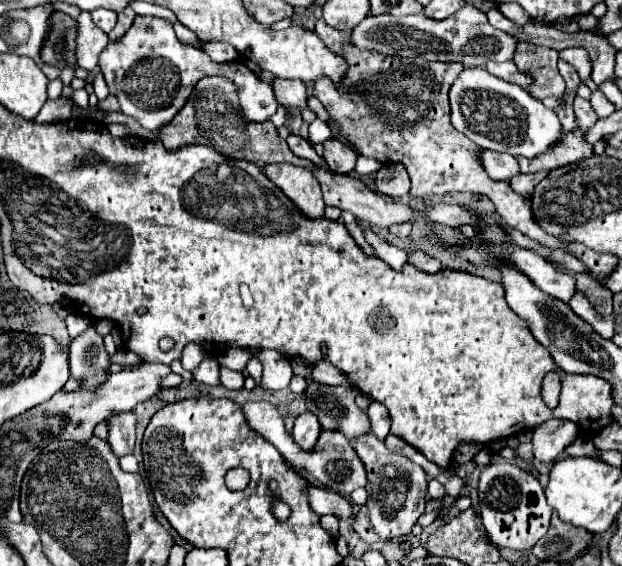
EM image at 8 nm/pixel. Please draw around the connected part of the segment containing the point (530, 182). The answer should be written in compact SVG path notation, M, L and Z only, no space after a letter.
M547 170L535 172L535 174L517 174L517 176L513 176L513 178L509 180L509 184L511 184L511 188L513 188L517 194L521 194L521 196L525 196L525 198L531 198L535 186L537 186L543 178L547 178L547 174L549 174Z

